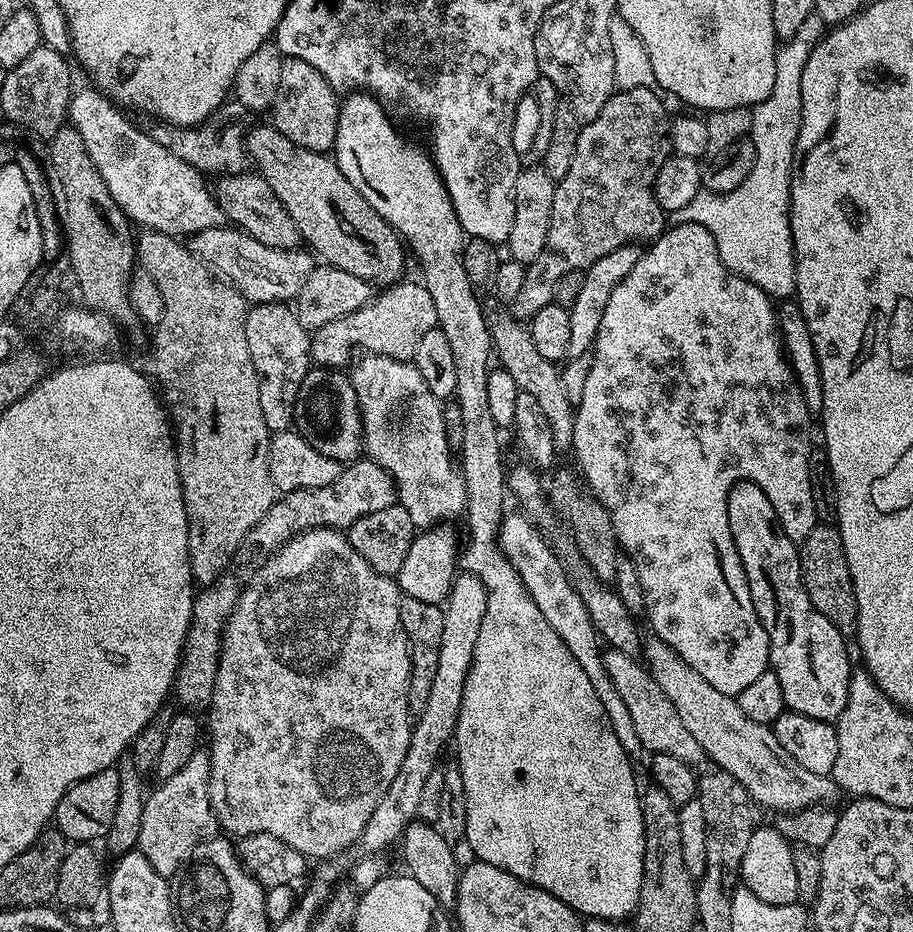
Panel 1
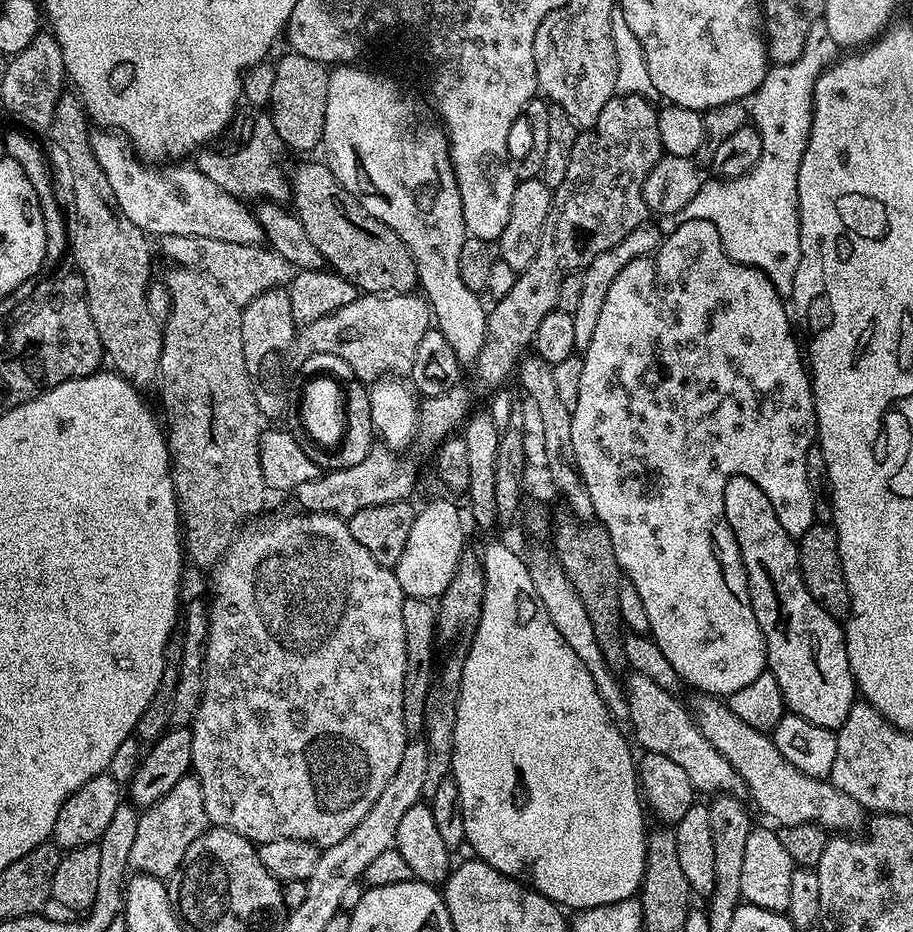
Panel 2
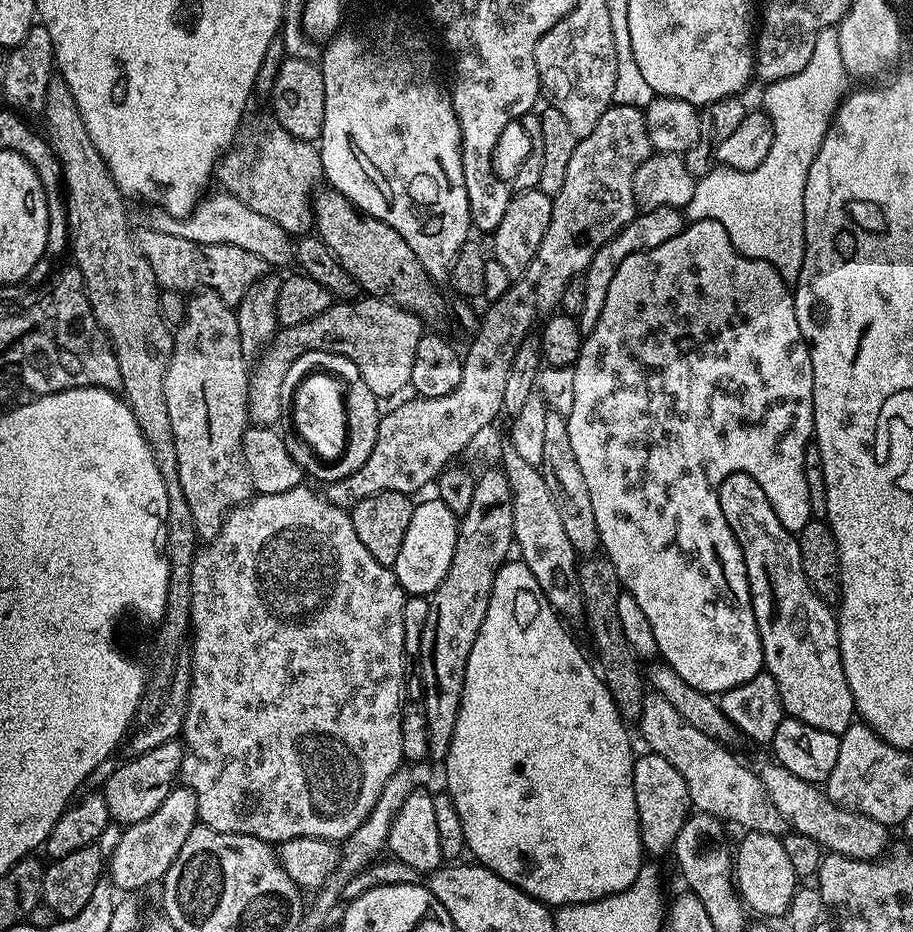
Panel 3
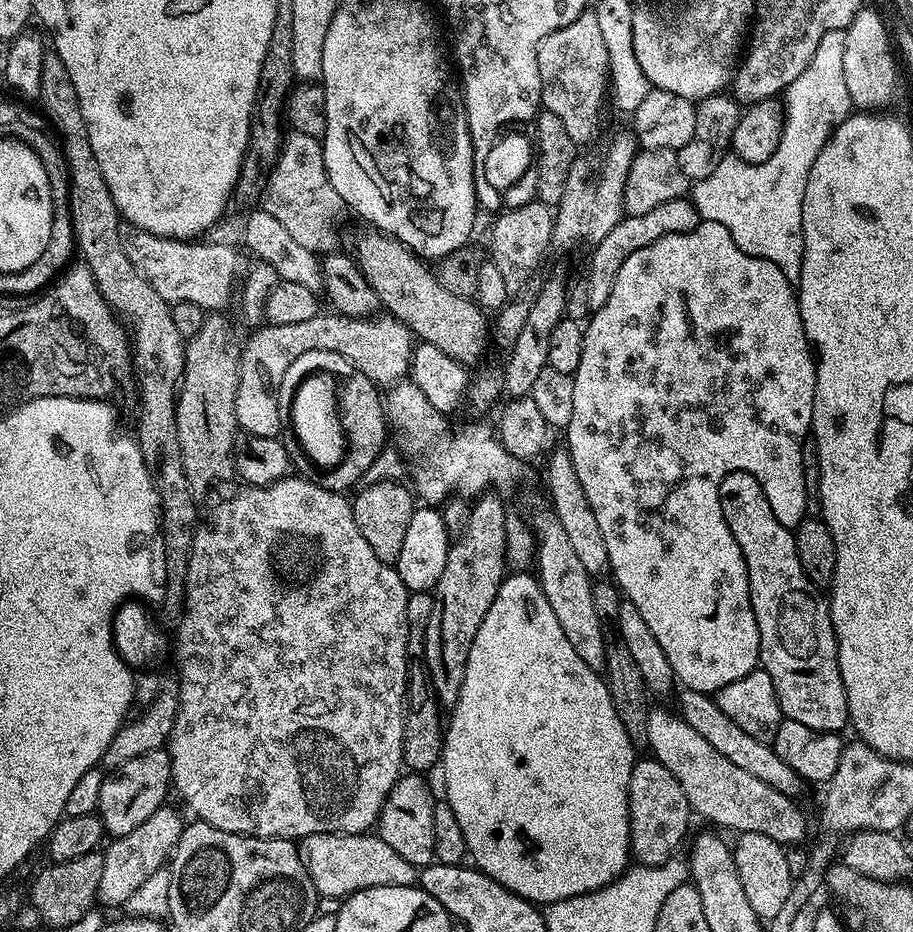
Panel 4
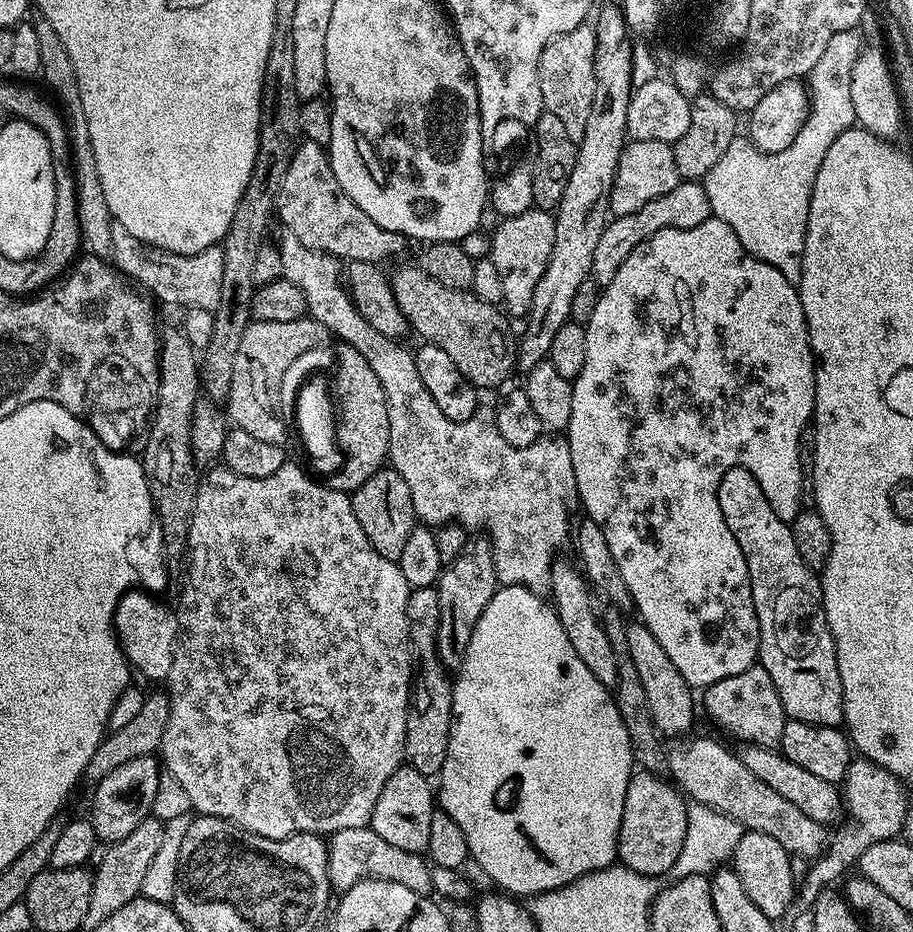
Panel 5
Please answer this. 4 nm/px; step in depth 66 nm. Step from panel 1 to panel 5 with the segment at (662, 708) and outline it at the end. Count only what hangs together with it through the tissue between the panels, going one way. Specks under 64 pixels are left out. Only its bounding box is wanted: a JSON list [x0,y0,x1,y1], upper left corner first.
[666,736,825,858]

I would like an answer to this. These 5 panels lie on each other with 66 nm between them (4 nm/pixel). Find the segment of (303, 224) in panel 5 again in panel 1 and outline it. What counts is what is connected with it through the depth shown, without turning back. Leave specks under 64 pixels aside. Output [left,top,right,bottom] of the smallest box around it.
[150,102,250,178]

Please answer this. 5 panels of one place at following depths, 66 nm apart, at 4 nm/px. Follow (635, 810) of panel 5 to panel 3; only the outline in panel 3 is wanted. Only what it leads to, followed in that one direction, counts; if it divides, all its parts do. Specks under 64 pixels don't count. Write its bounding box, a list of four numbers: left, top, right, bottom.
[632,751,692,857]

